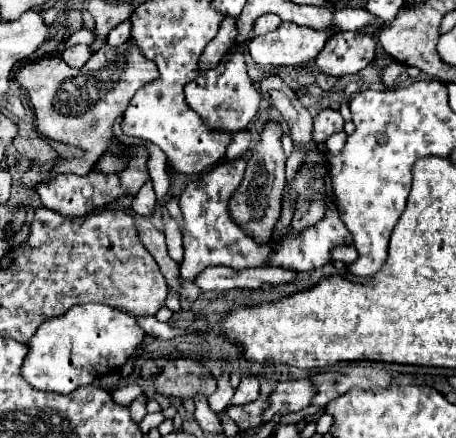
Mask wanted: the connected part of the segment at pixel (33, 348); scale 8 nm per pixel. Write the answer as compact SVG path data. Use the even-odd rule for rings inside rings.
M85 303L69 309L57 321L45 321L29 341L29 353L23 361L21 375L41 391L69 395L71 391L91 385L95 379L119 369L143 343L145 331L133 315L101 303Z

